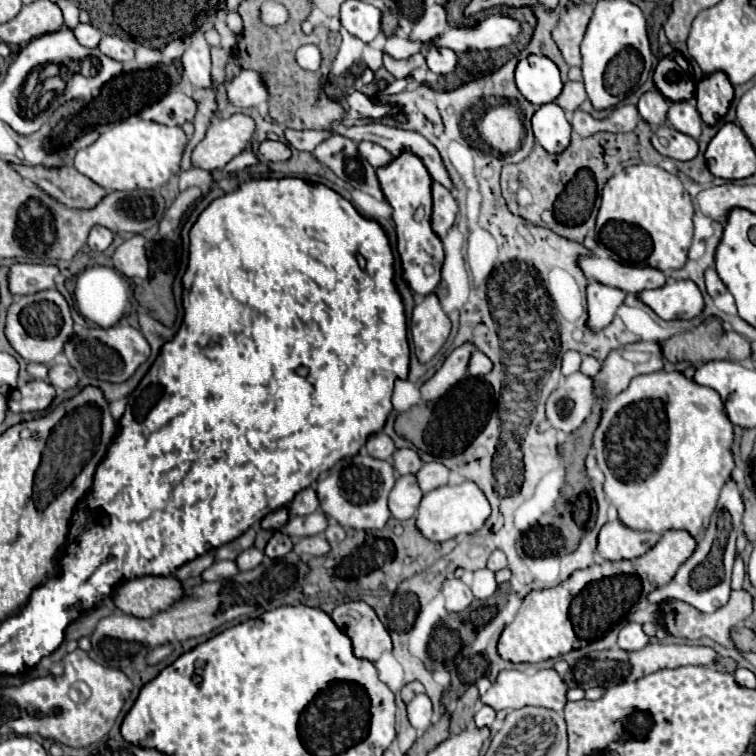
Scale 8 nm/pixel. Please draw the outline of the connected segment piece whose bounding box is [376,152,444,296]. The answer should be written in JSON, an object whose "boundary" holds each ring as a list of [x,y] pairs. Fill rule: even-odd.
{"boundary":[[[404,152],[396,160],[392,160],[386,168],[378,168],[378,180],[382,192],[392,206],[392,220],[398,236],[398,254],[402,262],[402,278],[410,286],[412,292],[420,296],[428,296],[434,292],[440,282],[440,268],[444,262],[444,246],[440,236],[432,230],[432,194],[430,184],[432,178],[418,156]]]}

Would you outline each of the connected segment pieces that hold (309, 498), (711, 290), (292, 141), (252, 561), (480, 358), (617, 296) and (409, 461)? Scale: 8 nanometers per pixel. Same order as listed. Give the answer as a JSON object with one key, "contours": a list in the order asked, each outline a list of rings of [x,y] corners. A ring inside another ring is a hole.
{"contours":[[[[310,486],[296,494],[292,504],[288,506],[288,512],[290,512],[290,516],[306,516],[306,514],[316,512],[318,506],[320,506],[320,500],[316,496],[316,490]]],[[[708,268],[706,270],[706,290],[708,290],[708,294],[712,298],[716,298],[718,294],[724,294],[726,292],[724,282],[720,280],[720,276],[718,276],[718,272],[714,268]]],[[[284,130],[286,142],[296,150],[306,150],[306,152],[312,152],[330,134],[332,130]]],[[[248,548],[236,558],[236,564],[238,564],[240,570],[252,570],[252,568],[256,568],[256,564],[262,564],[262,560],[264,560],[264,552],[262,550]]],[[[474,350],[472,358],[470,358],[470,364],[468,364],[468,370],[470,370],[472,376],[484,376],[492,370],[492,360],[488,356],[484,356],[484,352]]],[[[592,280],[588,284],[588,326],[592,330],[602,330],[604,326],[608,326],[614,320],[616,310],[624,302],[624,298],[626,294],[620,288],[604,286]]],[[[404,448],[404,450],[396,450],[394,452],[394,468],[400,472],[400,474],[416,474],[420,468],[422,468],[422,460],[420,456],[410,450],[410,448]]]]}

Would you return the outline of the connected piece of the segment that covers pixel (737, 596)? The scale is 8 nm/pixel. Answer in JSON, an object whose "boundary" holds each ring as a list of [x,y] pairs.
{"boundary":[[[738,590],[738,592],[732,592],[732,598],[728,600],[726,606],[718,608],[716,612],[712,614],[704,614],[704,612],[698,612],[696,608],[692,608],[690,604],[684,604],[684,602],[678,602],[678,600],[672,600],[672,602],[666,602],[662,604],[662,614],[660,614],[660,624],[664,628],[670,630],[672,636],[684,636],[688,640],[698,640],[702,636],[708,636],[712,638],[714,642],[722,644],[722,646],[730,646],[730,630],[734,628],[734,624],[742,622],[746,616],[750,616],[752,612],[752,598],[748,592],[744,590]]]}

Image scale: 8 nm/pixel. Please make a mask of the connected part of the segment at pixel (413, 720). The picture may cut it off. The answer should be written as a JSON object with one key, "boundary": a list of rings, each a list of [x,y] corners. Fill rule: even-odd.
{"boundary":[[[418,694],[408,704],[408,720],[416,730],[424,732],[430,726],[430,718],[432,718],[432,702],[426,694]]]}

